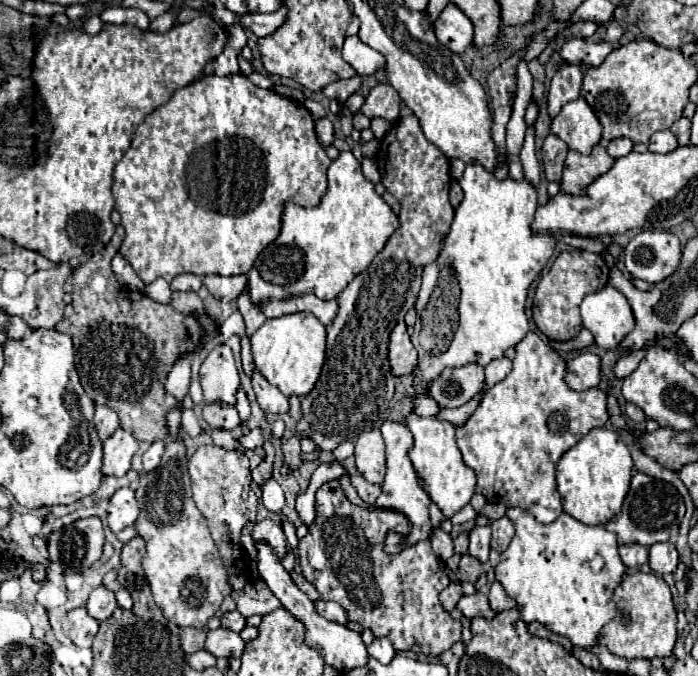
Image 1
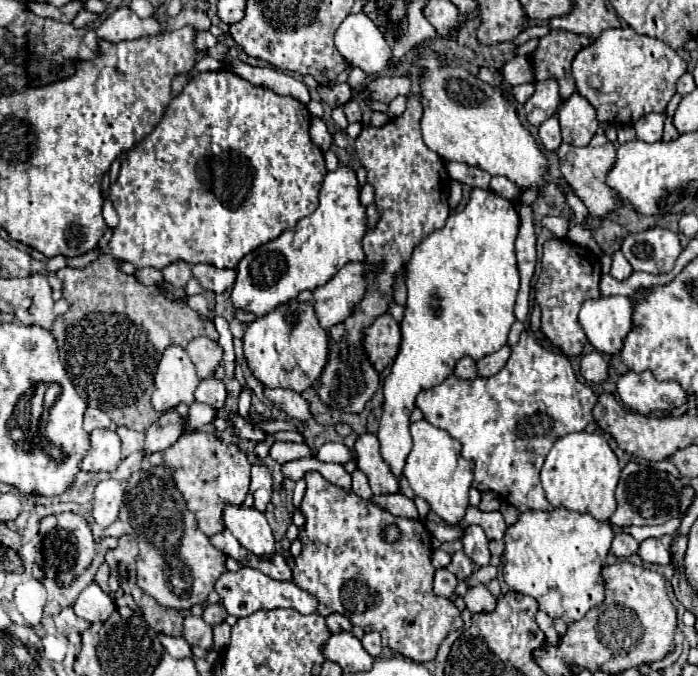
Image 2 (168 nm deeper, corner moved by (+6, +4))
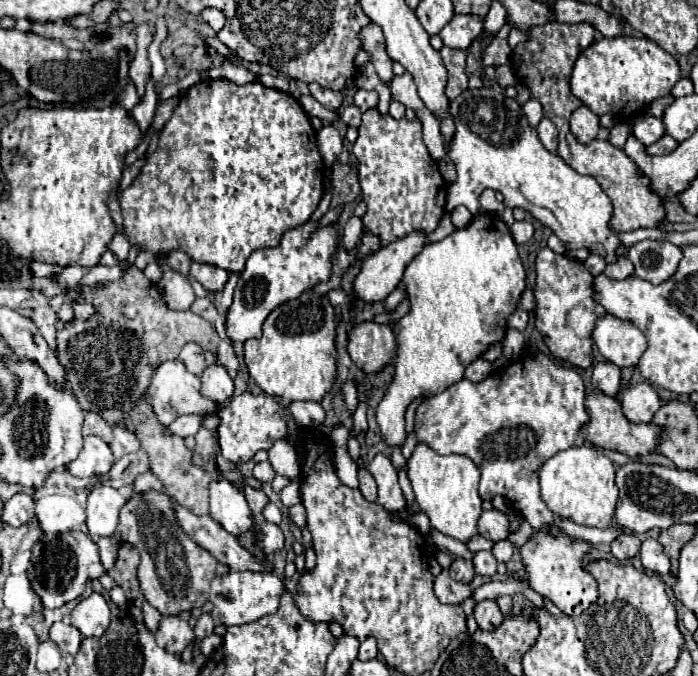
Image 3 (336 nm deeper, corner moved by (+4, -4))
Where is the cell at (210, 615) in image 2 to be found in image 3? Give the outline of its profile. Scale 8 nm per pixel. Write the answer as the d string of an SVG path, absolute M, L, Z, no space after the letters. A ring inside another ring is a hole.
M202 614L200 618L198 618L198 622L196 622L196 626L194 626L194 632L196 632L196 636L202 640L202 638L206 638L206 636L210 636L212 632L214 632L214 620L212 620L212 616L210 614Z

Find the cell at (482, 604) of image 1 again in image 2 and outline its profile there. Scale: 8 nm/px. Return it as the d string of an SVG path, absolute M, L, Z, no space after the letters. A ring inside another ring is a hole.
M476 584L468 590L468 594L464 596L466 608L476 614L476 612L492 612L496 608L496 598L488 592L488 588L484 584Z

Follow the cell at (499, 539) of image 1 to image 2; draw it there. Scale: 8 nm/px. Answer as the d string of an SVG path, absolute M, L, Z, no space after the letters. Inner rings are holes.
M476 506L468 508L464 522L470 524L470 526L472 524L480 526L486 532L488 540L502 540L504 532L506 532L506 522L504 522L504 518L502 518L500 512L482 512Z

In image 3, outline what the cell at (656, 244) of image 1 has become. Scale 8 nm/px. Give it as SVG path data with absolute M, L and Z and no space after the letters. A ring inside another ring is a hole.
M644 240L630 248L628 258L632 260L638 278L650 284L662 284L674 276L678 262L682 260L682 248L668 240Z

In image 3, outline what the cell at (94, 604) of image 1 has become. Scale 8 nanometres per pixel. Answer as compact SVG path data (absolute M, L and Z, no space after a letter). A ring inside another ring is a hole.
M92 592L84 598L70 616L72 626L76 626L84 636L102 636L110 624L110 608L102 594Z

